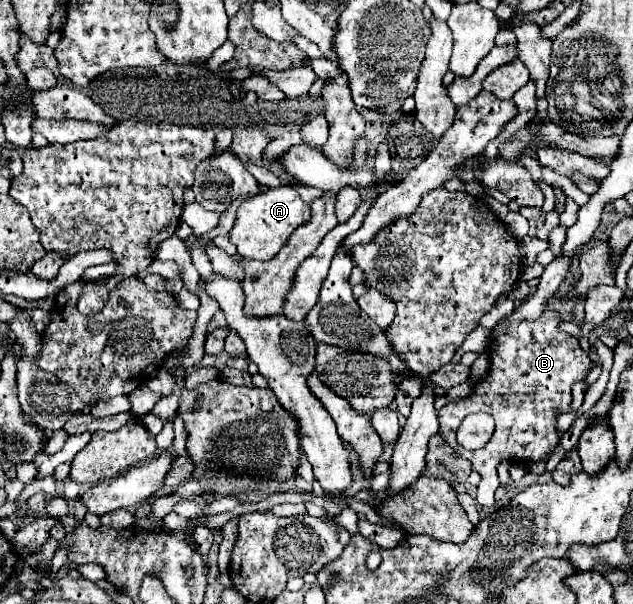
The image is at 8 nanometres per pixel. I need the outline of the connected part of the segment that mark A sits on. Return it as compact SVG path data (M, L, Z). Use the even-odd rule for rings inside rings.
M278 186L246 198L236 216L236 224L230 232L232 244L236 244L238 254L252 260L272 260L282 246L288 242L290 234L304 222L310 220L310 206L300 198L292 186Z

